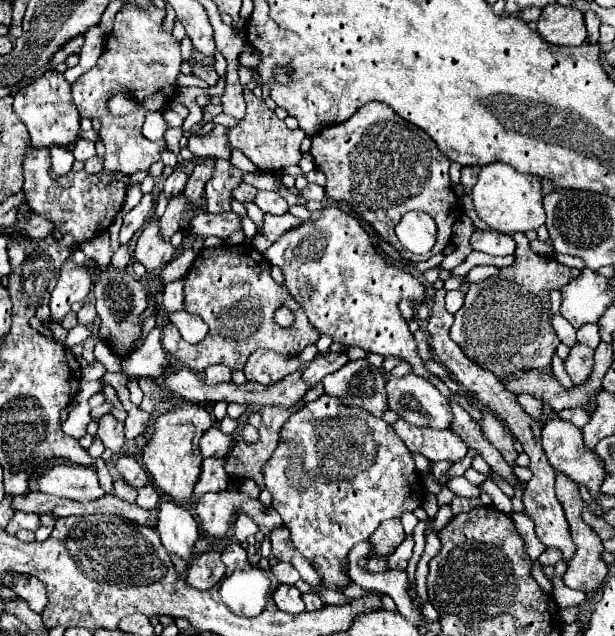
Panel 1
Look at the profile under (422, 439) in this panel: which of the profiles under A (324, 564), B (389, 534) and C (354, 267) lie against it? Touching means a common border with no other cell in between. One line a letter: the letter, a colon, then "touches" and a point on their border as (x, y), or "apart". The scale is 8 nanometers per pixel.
A: touches (401, 438)
B: apart
C: touches (459, 436)

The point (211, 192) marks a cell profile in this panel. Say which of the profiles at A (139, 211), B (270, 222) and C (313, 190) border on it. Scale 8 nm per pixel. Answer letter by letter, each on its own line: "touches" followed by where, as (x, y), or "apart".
A: apart
B: apart
C: apart

